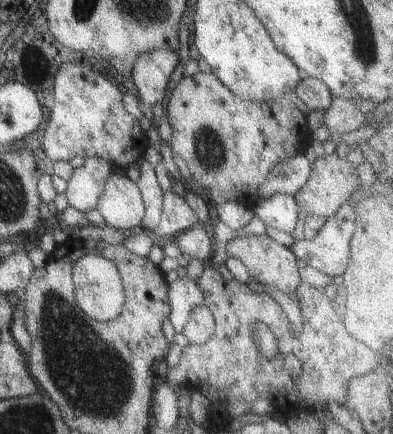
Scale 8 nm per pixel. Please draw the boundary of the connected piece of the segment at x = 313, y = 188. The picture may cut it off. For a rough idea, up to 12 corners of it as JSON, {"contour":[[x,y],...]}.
{"contour":[[333,149],[293,196],[298,212],[330,217],[360,187]]}

